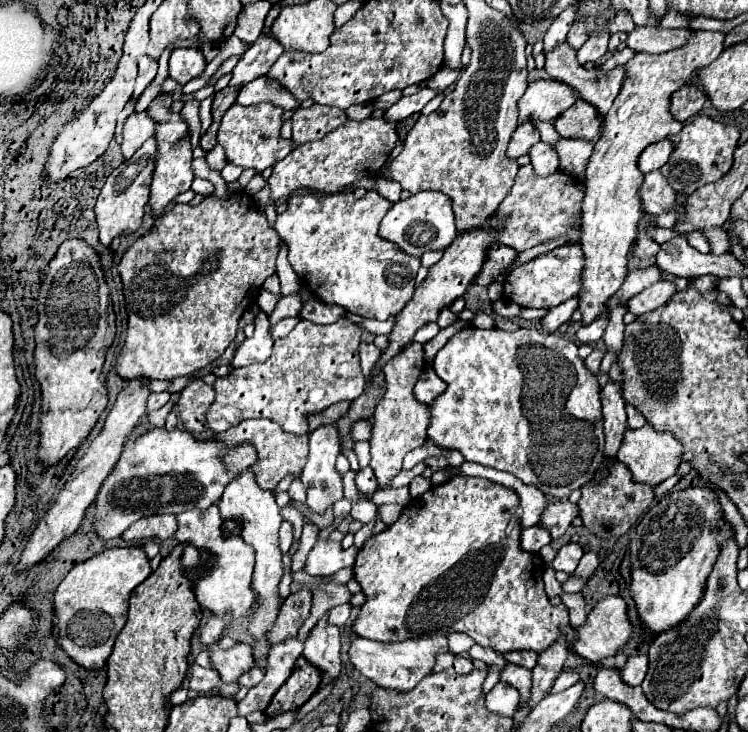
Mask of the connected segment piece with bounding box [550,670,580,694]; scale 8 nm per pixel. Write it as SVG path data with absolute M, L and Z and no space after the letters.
M569 670L563 671L560 676L555 680L554 686L550 690L550 694L556 694L562 692L580 680L580 676L577 672Z

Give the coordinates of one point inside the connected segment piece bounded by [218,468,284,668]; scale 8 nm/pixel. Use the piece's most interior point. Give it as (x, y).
(242, 499)

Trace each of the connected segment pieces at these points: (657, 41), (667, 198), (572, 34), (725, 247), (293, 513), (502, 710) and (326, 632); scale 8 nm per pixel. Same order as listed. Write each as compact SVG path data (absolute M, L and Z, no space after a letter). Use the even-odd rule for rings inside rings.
M640 26L628 34L626 46L636 52L646 54L664 54L668 50L680 48L688 42L694 32L690 28L658 28L658 26Z
M658 170L644 176L640 198L642 198L642 208L656 216L668 212L674 212L676 220L682 220L682 216L686 216L686 206L684 202L682 204L678 202L678 192L670 188L666 178Z
M580 22L580 24L576 24L576 26L572 26L570 28L570 32L568 32L568 38L566 38L566 42L574 48L574 50L578 50L586 40L588 40L588 34L584 32L584 28L582 28L584 24Z
M704 228L702 234L708 238L712 254L732 254L732 242L724 228Z
M289 503L282 511L281 514L284 520L288 520L294 527L294 541L298 541L302 534L304 524L304 516L296 508Z
M498 682L488 694L486 694L486 706L490 712L496 712L500 716L514 716L518 708L518 692L516 688L510 688L506 682Z
M322 616L322 620L314 626L314 632L306 638L304 656L324 672L322 686L340 674L340 628L330 626L326 616Z

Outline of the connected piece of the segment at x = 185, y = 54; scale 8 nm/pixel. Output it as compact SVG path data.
M176 48L170 56L170 78L178 84L188 84L206 68L206 58L198 48Z

